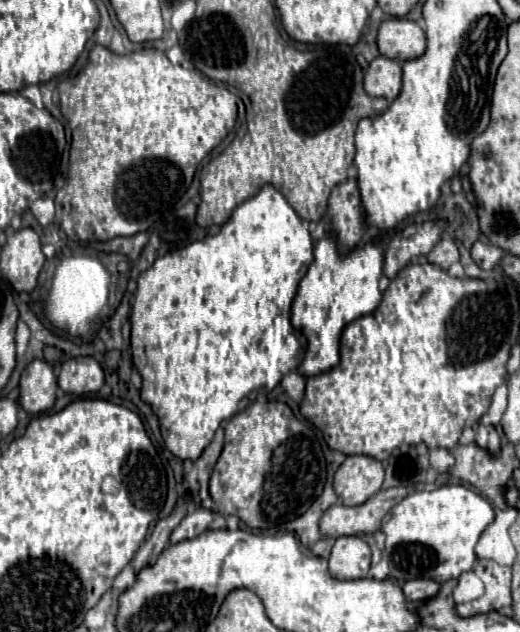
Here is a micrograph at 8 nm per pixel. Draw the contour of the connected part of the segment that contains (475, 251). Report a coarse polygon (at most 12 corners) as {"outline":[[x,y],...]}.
{"outline":[[478,240],[470,254],[482,270],[492,270],[504,252]]}

